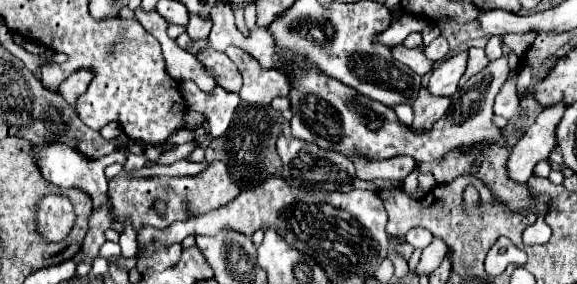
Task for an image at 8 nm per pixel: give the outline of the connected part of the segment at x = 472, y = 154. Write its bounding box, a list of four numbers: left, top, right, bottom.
[431,141,547,217]

